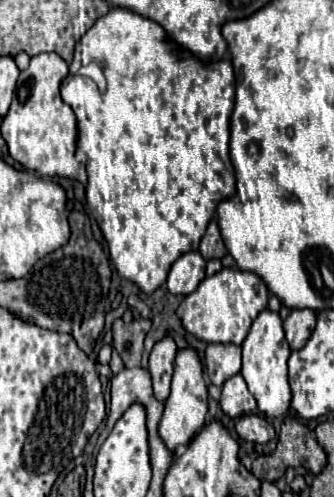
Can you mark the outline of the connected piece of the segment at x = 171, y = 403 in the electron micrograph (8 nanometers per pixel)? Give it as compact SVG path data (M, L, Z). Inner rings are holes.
M183 349L175 359L175 373L171 383L171 395L165 401L165 413L159 423L159 435L169 451L177 451L179 445L189 445L201 431L207 417L207 383L203 379L203 367L193 349Z

